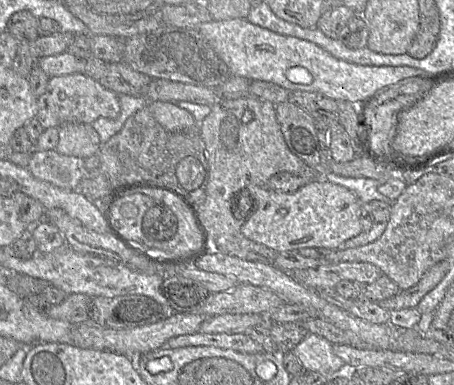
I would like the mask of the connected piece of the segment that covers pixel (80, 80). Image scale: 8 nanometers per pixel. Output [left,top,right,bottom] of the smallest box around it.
[36,73,120,129]

